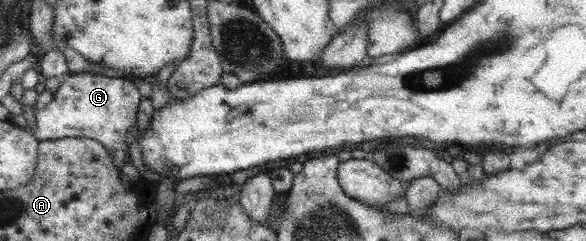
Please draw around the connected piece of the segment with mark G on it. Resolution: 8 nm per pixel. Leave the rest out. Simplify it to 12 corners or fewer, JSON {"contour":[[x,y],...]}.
{"contour":[[68,75],[35,113],[38,141],[92,138],[128,161],[140,96],[122,77]]}

